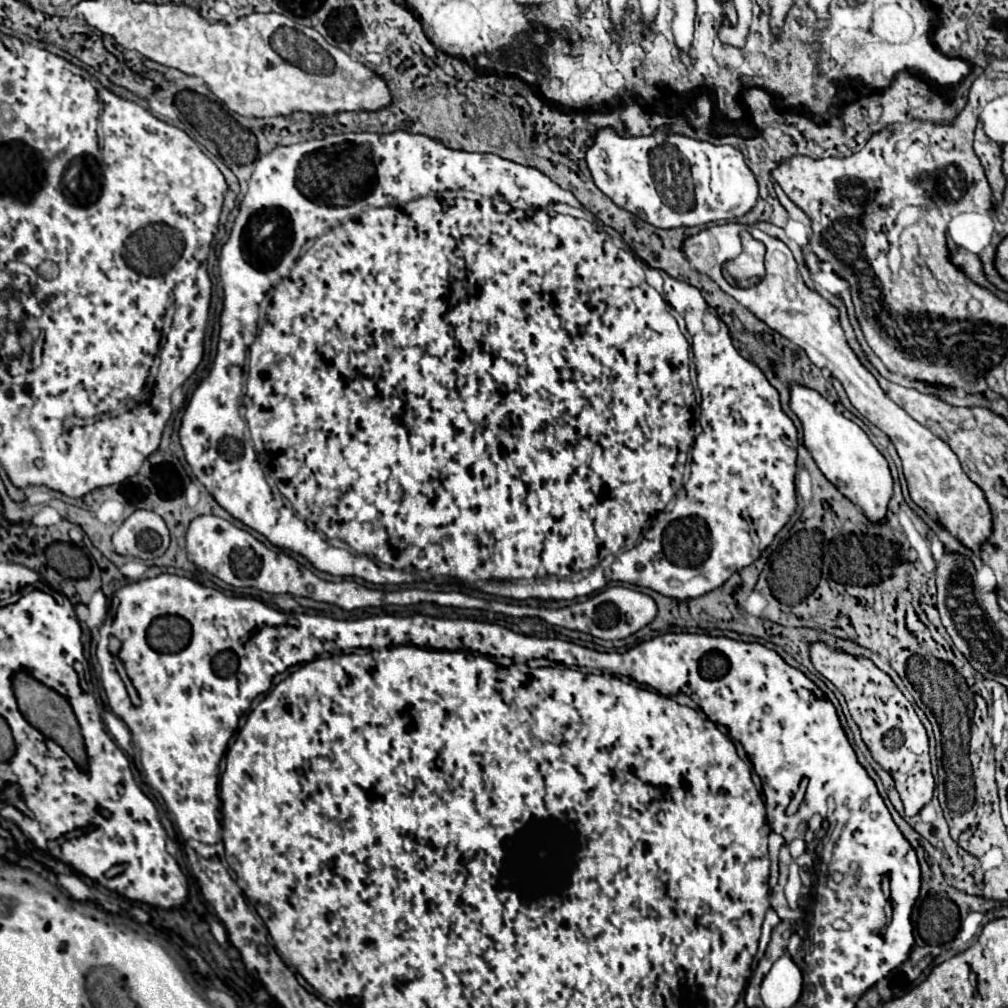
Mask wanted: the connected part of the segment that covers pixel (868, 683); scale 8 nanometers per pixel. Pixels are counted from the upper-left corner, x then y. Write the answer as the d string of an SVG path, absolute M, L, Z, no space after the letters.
M812 642L810 660L814 668L844 694L850 716L858 724L872 758L894 778L906 816L916 816L934 796L934 778L930 772L928 734L912 704L892 678L868 658L856 658L842 650L834 650L824 642Z

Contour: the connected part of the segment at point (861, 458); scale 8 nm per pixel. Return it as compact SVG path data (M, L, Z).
M790 384L790 408L792 412L800 418L802 428L804 428L804 446L810 450L812 458L816 460L820 472L846 496L850 498L856 506L860 506L864 510L864 514L872 520L872 522L882 522L886 518L886 508L888 508L888 500L892 498L892 476L890 476L890 468L886 458L876 450L876 446L870 442L870 438L866 436L866 432L854 424L852 420L844 418L840 412L836 412L836 408L818 392L814 392L812 388L806 388L802 384Z

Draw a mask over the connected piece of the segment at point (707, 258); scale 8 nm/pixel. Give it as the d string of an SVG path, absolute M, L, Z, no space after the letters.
M739 223L714 225L700 232L698 236L692 236L690 248L686 240L684 252L690 264L698 272L710 276L726 294L736 298L742 306L746 306L754 316L766 322L772 330L780 332L784 338L800 346L816 366L830 370L830 374L842 382L852 406L894 442L898 456L902 458L910 498L922 510L926 510L930 518L936 518L964 546L968 546L974 552L980 550L980 544L992 532L992 516L990 516L990 508L984 498L984 492L964 474L956 454L950 450L946 442L934 436L928 428L920 426L914 418L910 418L902 408L898 408L898 404L894 404L882 392L878 380L860 364L860 360L848 346L844 338L844 330L838 322L838 308L830 304L826 298L822 298L816 290L810 290L804 284L802 274L788 246L782 240L768 236L762 230L754 228L754 236L766 246L766 276L760 280L760 284L746 288L746 290L734 288L726 282L721 267L724 262L740 254L739 234L742 228L743 226Z

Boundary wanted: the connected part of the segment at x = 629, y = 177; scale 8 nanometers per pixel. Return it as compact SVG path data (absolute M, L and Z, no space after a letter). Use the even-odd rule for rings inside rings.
M604 128L594 136L594 146L586 152L586 162L594 184L620 208L640 216L656 228L670 230L680 226L702 226L718 220L734 220L748 214L758 202L758 180L748 168L740 150L732 146L714 146L710 142L690 140L680 134L668 134L658 128L652 136L622 138L614 130Z

